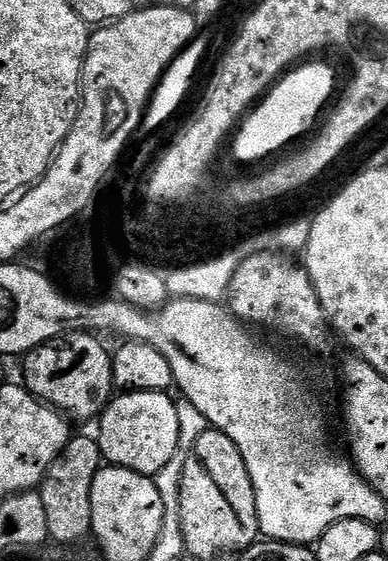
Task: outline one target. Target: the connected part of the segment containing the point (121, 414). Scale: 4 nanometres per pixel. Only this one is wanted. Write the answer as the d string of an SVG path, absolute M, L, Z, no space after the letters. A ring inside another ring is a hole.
M124 392L122 395L116 396L108 404L97 421L97 426L99 425L99 433L97 432L99 451L102 460L108 466L154 475L161 471L161 467L165 467L165 463L169 463L169 459L173 459L175 453L180 452L177 407L175 406L175 401L172 398L167 398L167 396L166 392Z

